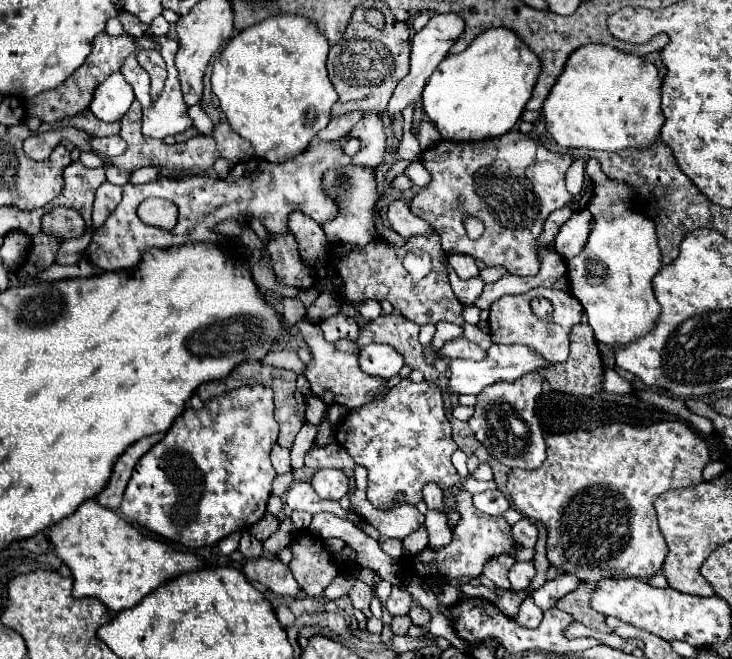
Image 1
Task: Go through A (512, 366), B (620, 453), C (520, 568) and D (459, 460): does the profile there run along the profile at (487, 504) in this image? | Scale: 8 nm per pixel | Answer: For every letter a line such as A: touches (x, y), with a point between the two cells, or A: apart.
A: apart
B: touches (508, 498)
C: apart
D: apart

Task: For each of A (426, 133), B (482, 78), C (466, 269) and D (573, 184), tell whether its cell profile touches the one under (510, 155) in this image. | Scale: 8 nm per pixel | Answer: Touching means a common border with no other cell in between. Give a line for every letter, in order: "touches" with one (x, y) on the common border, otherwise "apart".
A: touches (432, 146)
B: touches (478, 140)
C: touches (463, 253)
D: touches (565, 179)

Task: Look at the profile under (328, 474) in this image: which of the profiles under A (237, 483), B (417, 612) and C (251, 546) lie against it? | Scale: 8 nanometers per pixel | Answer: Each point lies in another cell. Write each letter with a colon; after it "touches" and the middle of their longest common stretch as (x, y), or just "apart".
A: apart
B: apart
C: apart

